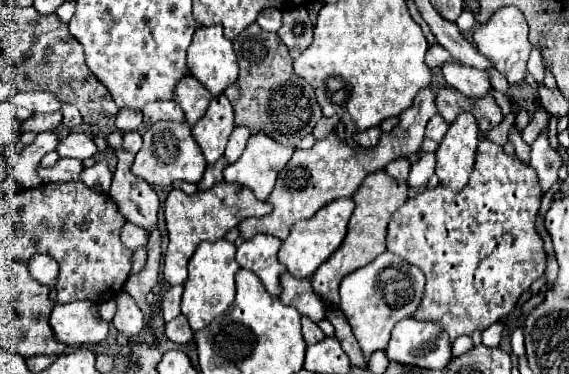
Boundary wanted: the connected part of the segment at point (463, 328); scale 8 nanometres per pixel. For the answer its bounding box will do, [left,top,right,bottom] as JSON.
[386,138,544,342]

